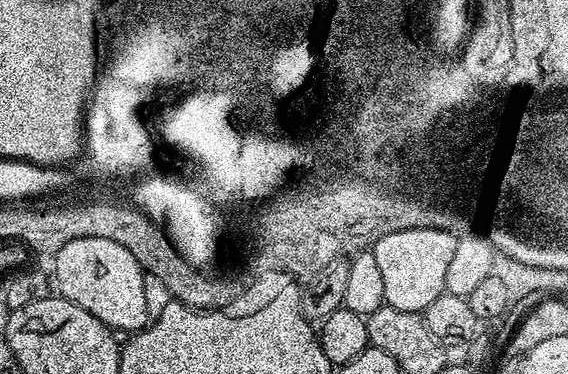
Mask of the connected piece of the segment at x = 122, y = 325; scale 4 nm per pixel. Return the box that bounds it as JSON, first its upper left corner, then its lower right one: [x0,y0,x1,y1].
[54,242,149,332]

